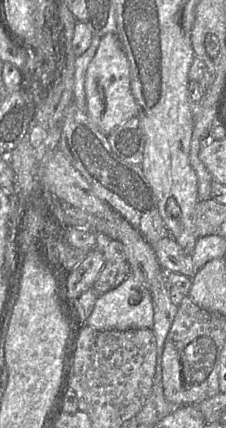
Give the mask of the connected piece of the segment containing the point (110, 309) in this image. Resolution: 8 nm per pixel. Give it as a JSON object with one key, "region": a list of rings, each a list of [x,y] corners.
{"region":[[[129,274],[117,287],[99,295],[86,322],[97,330],[126,330],[152,328],[153,318],[154,307],[150,291],[138,278]]]}

